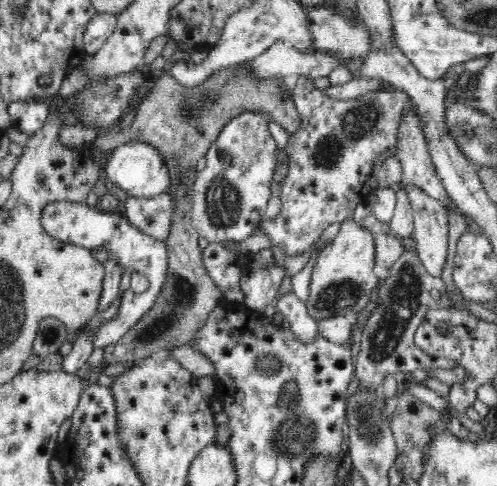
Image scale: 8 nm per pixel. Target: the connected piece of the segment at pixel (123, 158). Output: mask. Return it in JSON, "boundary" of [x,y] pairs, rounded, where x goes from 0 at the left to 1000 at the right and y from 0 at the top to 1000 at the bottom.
{"boundary":[[[262,288],[249,298],[237,300],[213,327],[213,364],[221,379],[235,377],[249,393],[266,405],[308,409],[318,401],[334,399],[344,385],[340,342],[332,333],[326,315],[306,296]]]}

